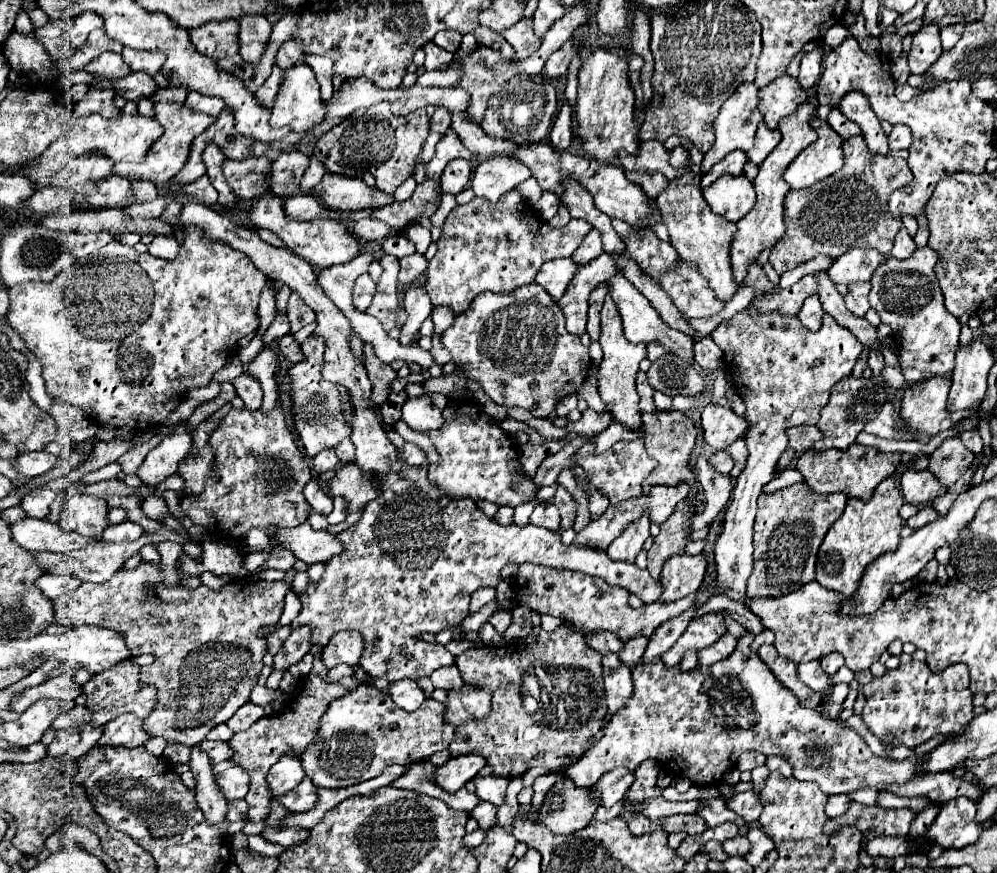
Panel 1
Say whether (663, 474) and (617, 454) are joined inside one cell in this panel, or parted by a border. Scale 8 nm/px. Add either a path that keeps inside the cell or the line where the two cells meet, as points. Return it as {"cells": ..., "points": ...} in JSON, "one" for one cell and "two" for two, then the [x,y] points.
{"cells":"two","points":[[643,440],[649,458],[655,460],[656,462],[654,471],[652,471],[651,475],[643,482],[644,493]]}

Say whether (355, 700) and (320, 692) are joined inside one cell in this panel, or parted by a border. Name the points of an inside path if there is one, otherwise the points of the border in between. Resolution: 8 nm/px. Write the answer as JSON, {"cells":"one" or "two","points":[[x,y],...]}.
{"cells":"two","points":[[308,746],[319,733],[322,715],[326,713],[330,703],[343,697],[346,693],[354,691],[361,684]]}

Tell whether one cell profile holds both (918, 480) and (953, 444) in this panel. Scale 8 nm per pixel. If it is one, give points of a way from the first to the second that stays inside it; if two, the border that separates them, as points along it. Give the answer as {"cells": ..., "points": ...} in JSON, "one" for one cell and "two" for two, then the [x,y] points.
{"cells":"two","points":[[928,468],[928,471],[933,473],[936,479],[947,488]]}

